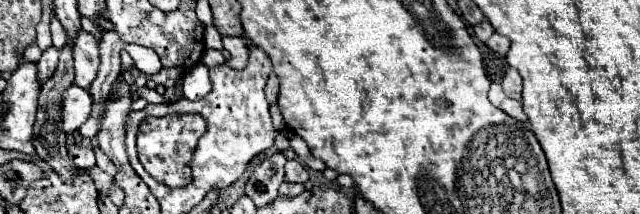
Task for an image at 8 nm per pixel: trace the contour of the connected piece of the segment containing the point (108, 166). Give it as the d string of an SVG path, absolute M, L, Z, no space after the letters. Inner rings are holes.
M93 148L95 150L95 156L97 156L97 166L103 170L103 172L107 172L109 176L115 176L115 166L113 166L113 162L101 152L101 148Z

